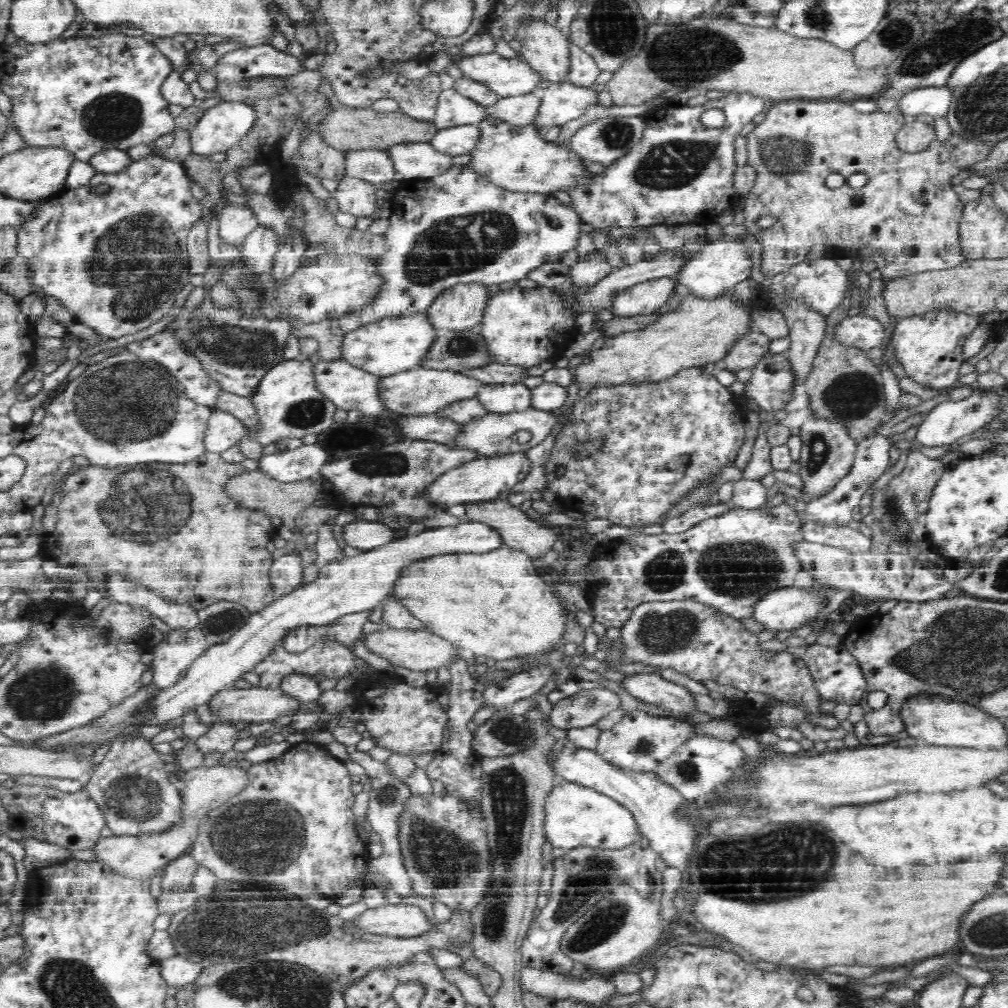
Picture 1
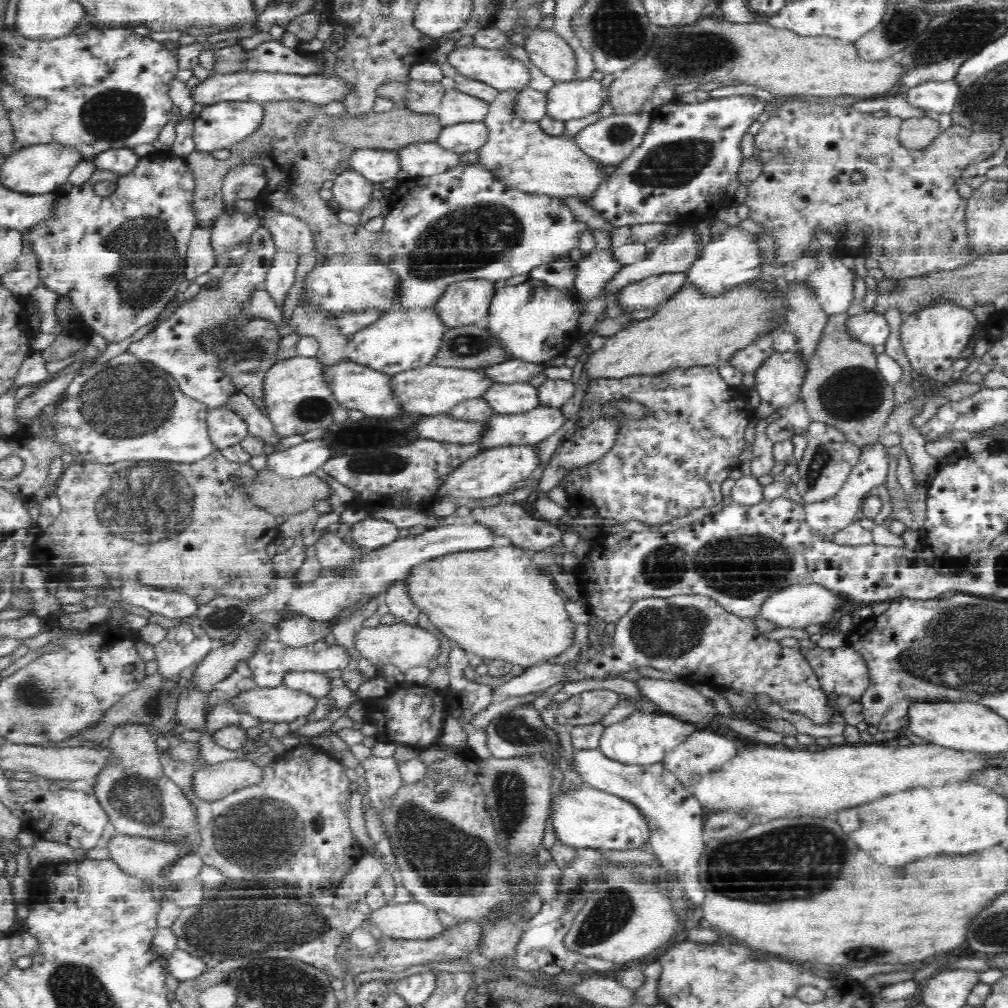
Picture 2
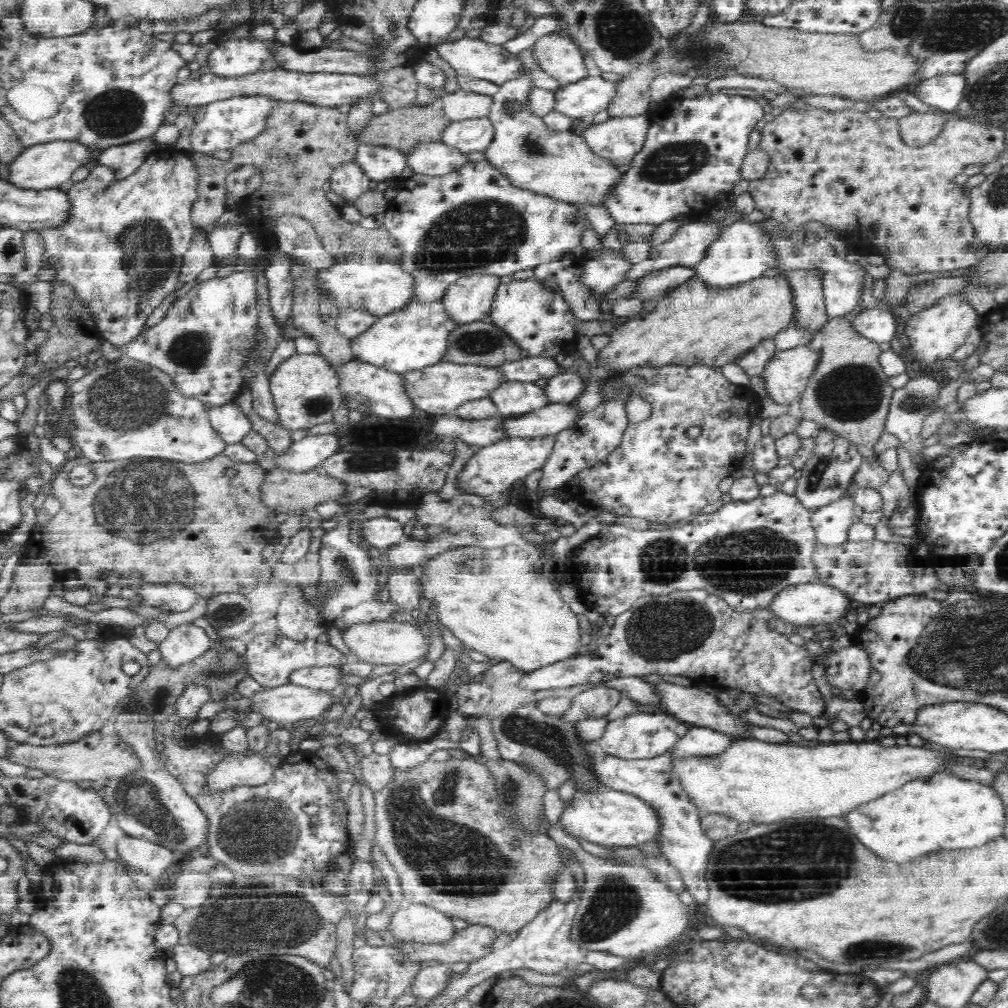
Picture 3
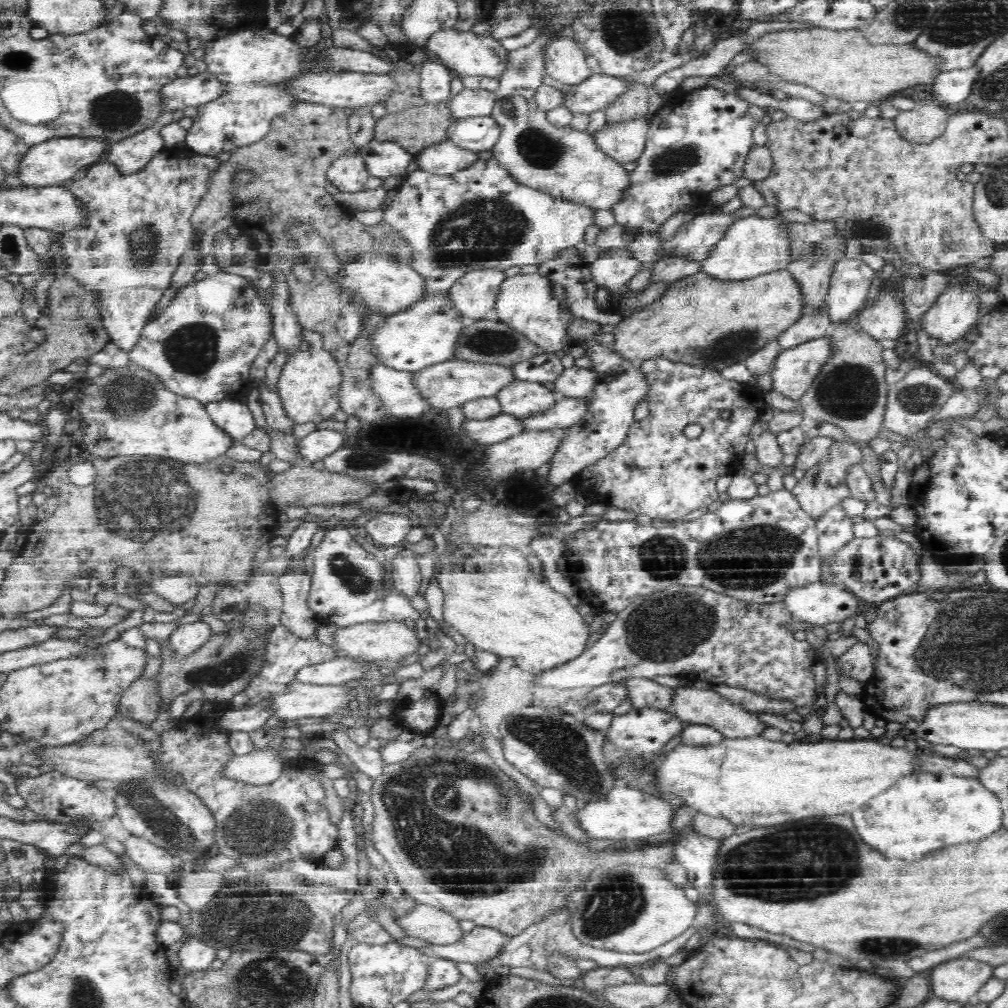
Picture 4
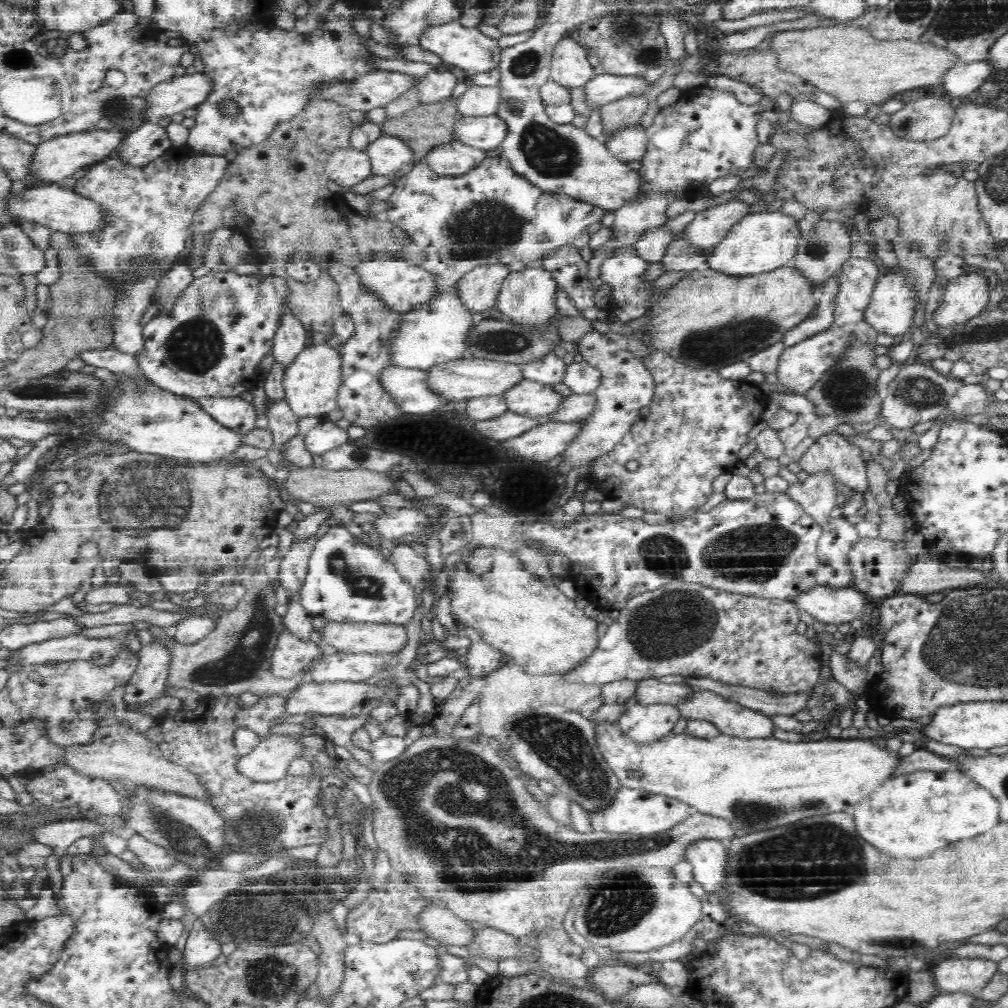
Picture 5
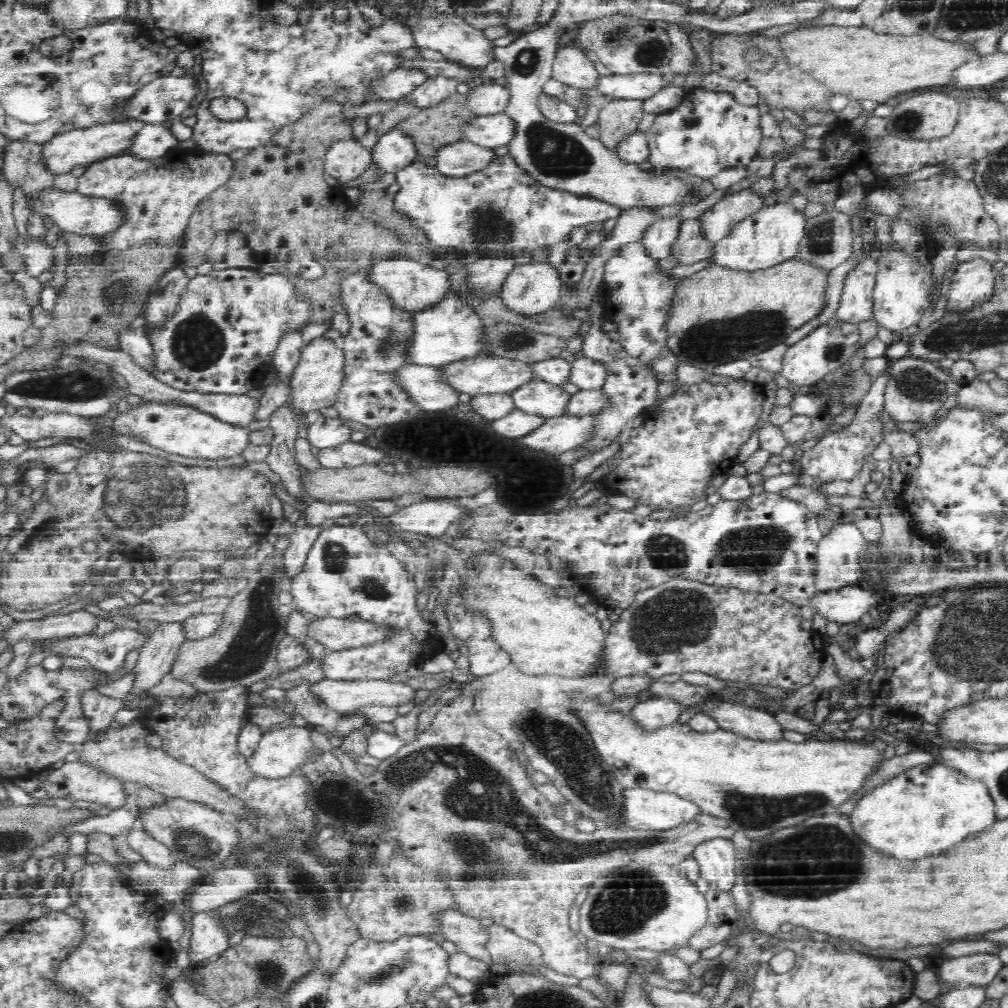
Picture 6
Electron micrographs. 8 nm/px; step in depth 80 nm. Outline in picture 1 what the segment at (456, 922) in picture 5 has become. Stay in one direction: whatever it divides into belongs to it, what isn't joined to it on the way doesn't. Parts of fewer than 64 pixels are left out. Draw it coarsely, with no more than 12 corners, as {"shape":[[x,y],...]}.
{"shape":[[415,904],[368,909],[356,932],[419,937],[436,928]]}

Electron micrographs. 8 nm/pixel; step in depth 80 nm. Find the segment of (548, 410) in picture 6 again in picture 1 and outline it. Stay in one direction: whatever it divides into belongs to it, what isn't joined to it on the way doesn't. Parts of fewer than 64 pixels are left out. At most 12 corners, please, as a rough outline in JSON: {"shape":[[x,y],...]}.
{"shape":[[523,382],[486,385],[477,394],[490,413],[533,408]]}

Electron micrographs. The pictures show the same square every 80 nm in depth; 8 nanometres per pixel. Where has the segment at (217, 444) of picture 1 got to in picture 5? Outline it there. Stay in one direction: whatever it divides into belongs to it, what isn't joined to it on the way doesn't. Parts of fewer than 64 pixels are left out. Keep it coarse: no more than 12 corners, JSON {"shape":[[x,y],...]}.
{"shape":[[190,396],[214,420],[242,433],[255,429],[252,401]]}

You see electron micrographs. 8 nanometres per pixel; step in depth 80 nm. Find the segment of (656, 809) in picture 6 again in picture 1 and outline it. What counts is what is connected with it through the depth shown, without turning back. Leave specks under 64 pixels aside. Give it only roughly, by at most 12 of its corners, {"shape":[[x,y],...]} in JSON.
{"shape":[[563,780],[546,800],[546,835],[569,852],[642,842],[634,813]]}

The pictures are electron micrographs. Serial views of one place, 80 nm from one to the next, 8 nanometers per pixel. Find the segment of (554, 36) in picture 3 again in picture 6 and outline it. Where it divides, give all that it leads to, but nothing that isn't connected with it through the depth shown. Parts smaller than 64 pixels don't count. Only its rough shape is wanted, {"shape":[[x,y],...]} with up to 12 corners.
{"shape":[[560,46],[553,77],[596,90],[602,75],[578,47]]}

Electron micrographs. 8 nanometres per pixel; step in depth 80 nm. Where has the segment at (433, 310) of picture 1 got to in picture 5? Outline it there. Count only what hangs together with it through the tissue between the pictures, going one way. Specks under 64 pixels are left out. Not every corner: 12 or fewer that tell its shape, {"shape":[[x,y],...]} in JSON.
{"shape":[[503,262],[478,264],[457,281],[472,314],[495,305],[510,273]]}

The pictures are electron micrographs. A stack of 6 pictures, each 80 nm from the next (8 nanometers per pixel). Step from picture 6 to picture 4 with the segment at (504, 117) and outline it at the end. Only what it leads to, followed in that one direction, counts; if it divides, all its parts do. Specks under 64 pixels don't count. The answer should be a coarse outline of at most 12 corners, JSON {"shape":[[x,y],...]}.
{"shape":[[492,115],[458,119],[450,141],[491,150],[501,134]]}

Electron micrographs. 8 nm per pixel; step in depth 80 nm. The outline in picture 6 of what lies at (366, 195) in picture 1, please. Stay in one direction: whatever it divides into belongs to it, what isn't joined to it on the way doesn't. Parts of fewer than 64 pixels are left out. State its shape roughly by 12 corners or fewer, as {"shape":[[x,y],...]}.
{"shape":[[360,139],[334,140],[325,174],[348,182],[364,172],[372,152]]}

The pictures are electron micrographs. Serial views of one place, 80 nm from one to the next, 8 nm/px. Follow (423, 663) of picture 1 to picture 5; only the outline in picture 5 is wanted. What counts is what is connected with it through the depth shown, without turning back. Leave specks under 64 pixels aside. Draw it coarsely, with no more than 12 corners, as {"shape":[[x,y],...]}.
{"shape":[[328,620],[337,652],[397,651],[406,631],[390,623]]}

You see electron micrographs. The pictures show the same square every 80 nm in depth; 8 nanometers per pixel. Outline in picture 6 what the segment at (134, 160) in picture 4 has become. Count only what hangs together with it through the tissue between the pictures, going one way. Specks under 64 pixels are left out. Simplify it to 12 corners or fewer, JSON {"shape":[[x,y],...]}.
{"shape":[[148,124],[126,152],[158,157],[178,147],[162,124]]}

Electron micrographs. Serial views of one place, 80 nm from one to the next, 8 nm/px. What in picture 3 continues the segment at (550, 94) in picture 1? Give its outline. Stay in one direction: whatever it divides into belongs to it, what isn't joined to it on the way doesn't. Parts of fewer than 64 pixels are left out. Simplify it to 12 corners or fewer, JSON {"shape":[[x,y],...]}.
{"shape":[[600,75],[560,86],[555,109],[590,118],[606,110],[619,83]]}

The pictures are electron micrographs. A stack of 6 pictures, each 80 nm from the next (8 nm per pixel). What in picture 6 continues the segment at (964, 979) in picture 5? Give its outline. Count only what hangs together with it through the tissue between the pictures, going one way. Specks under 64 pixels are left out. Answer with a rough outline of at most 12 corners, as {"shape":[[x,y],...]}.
{"shape":[[998,952],[944,961],[939,977],[960,987],[990,984],[1004,965]]}

